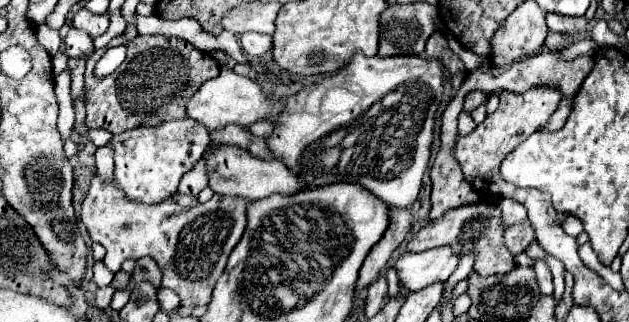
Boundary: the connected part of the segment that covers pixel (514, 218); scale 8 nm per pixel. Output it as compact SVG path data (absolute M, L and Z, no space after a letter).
M501 198L499 206L503 210L503 220L507 220L507 226L517 224L521 220L527 218L527 208L523 208L523 204L511 200L511 198Z

